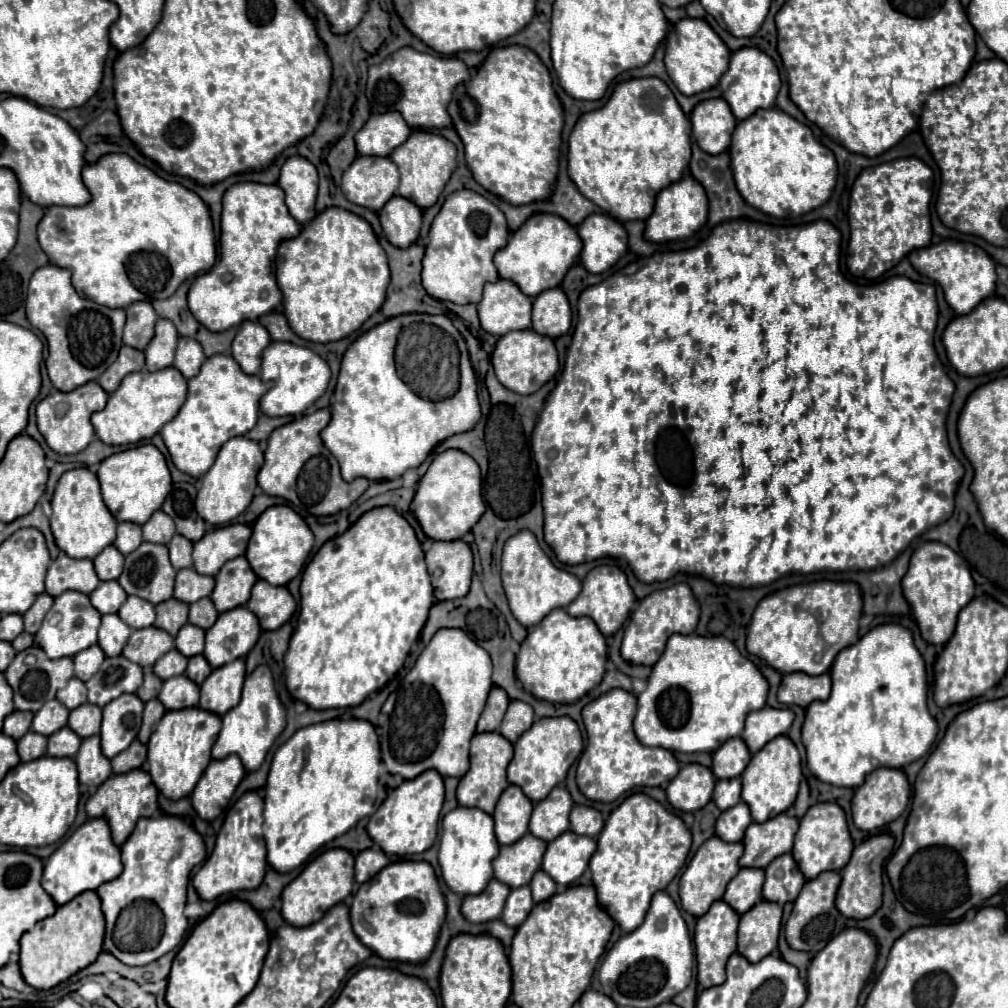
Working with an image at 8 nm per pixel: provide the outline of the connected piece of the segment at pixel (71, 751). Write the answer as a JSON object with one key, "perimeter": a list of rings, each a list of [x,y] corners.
{"perimeter":[[[63,727],[49,737],[47,755],[51,755],[51,757],[75,757],[75,753],[79,749],[79,741],[81,739],[75,731],[71,731],[69,727]]]}

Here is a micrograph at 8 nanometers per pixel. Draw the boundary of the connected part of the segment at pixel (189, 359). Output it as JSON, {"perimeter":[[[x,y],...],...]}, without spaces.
{"perimeter":[[[179,337],[173,367],[177,367],[185,379],[191,379],[191,377],[195,377],[195,373],[199,373],[203,359],[205,359],[205,353],[203,353],[203,347],[199,345],[199,341],[195,341],[191,337]]]}

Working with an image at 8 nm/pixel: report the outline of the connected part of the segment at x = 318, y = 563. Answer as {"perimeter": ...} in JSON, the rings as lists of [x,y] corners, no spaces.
{"perimeter":[[[375,507],[367,513],[363,513],[345,533],[329,539],[323,543],[323,547],[313,555],[313,559],[309,561],[309,565],[303,571],[303,581],[301,581],[301,611],[297,617],[297,627],[295,633],[291,637],[287,655],[285,655],[285,677],[287,677],[287,689],[289,693],[307,703],[313,709],[331,709],[331,707],[355,707],[359,703],[363,703],[363,699],[381,689],[403,665],[411,645],[417,641],[425,621],[427,621],[427,613],[431,609],[431,605],[435,603],[433,597],[433,587],[431,587],[431,579],[427,573],[427,565],[425,565],[425,555],[421,549],[421,543],[413,531],[413,527],[403,519],[403,515],[399,515],[393,507]]]}

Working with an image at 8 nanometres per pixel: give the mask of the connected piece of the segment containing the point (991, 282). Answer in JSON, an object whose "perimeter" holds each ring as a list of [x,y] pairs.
{"perimeter":[[[945,239],[935,245],[911,251],[909,261],[919,273],[931,277],[943,287],[945,299],[955,309],[957,315],[969,313],[971,309],[975,309],[975,305],[979,305],[979,301],[993,295],[995,291],[995,281],[997,281],[995,261],[975,243]]]}

